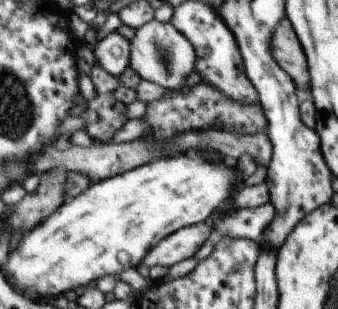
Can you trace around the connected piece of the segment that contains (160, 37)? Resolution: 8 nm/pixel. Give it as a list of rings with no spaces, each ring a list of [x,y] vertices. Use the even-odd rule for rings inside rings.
[[[154,18],[149,23],[143,24],[136,29],[134,38],[129,40],[129,66],[134,72],[137,72],[142,79],[150,80],[168,91],[179,89],[184,86],[184,82],[188,75],[195,70],[196,53],[193,44],[179,31],[174,28],[172,23],[163,23]]]

